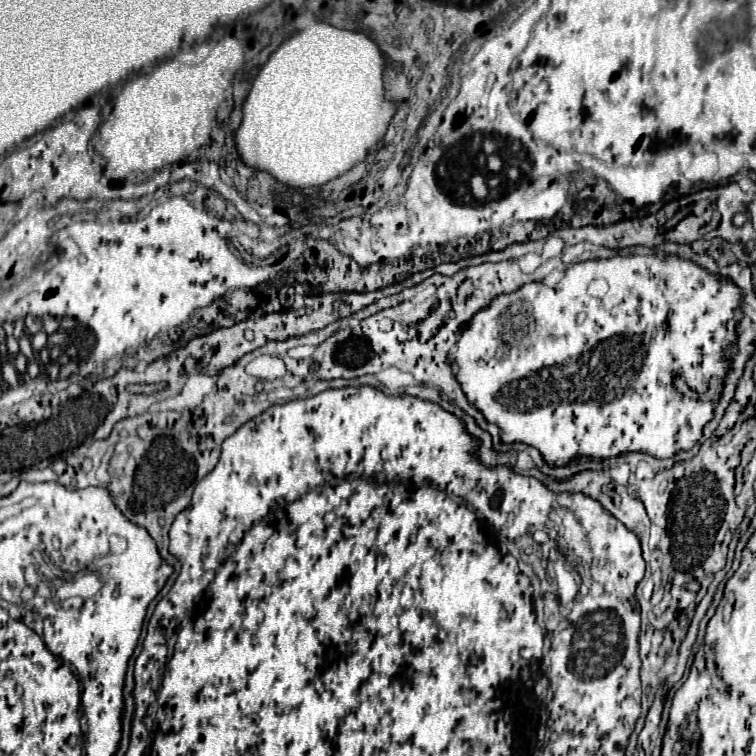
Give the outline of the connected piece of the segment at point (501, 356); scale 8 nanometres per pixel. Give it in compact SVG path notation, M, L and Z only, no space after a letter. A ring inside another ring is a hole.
M614 256L608 260L586 260L572 264L556 286L542 286L540 282L524 284L512 294L500 294L492 304L480 310L468 328L462 330L458 346L452 348L448 362L456 368L458 382L466 398L502 430L502 442L526 442L542 452L550 466L572 464L578 454L588 454L596 460L616 456L620 452L648 452L656 458L674 456L680 450L690 450L700 440L702 428L714 416L714 404L720 398L722 382L730 366L730 354L724 354L728 344L736 338L736 308L740 306L740 288L730 280L718 278L694 262L678 256ZM714 376L714 390L708 390Z

